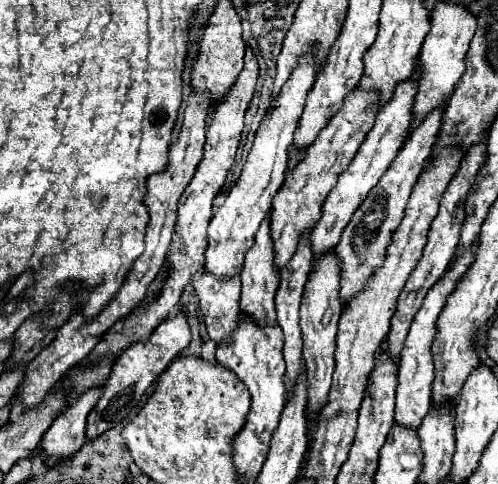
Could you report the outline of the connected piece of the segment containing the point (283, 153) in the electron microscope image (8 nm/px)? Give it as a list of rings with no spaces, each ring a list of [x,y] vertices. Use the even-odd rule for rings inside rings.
[[[308,53],[300,57],[300,65],[292,71],[292,77],[284,83],[282,91],[278,93],[276,105],[270,109],[270,115],[264,117],[256,133],[252,151],[248,155],[248,161],[242,169],[238,183],[232,187],[224,205],[210,221],[204,271],[212,273],[218,279],[236,277],[242,273],[244,253],[250,249],[260,223],[272,211],[272,197],[278,193],[280,185],[284,183],[284,173],[288,167],[288,147],[294,141],[294,131],[300,121],[308,89],[312,89],[314,85],[314,79],[316,79],[316,63],[314,63],[314,55]]]

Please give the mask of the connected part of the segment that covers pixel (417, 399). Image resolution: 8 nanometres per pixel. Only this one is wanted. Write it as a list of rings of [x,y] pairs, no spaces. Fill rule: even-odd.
[[[472,249],[468,253],[462,253],[456,261],[450,263],[448,271],[442,275],[442,279],[428,291],[422,309],[416,313],[416,319],[412,323],[412,329],[408,333],[408,339],[402,349],[402,363],[398,369],[398,387],[396,387],[396,409],[394,409],[394,421],[404,427],[418,429],[426,413],[430,411],[430,393],[432,393],[432,381],[434,381],[434,365],[432,365],[432,335],[436,335],[436,317],[440,315],[440,309],[444,309],[444,301],[448,299],[448,293],[456,287],[456,281],[464,277],[464,269],[472,263]]]

